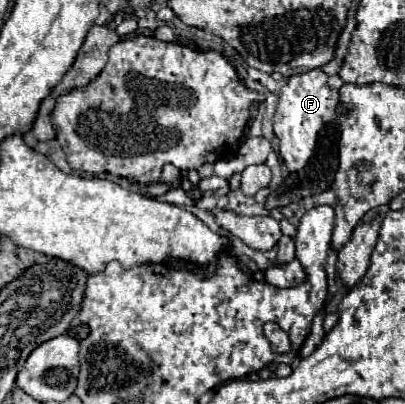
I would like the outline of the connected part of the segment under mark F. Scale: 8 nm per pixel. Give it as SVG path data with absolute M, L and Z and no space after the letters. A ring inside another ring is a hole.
M311 69L291 75L279 91L279 103L273 117L273 131L279 137L279 153L289 171L301 171L313 155L319 129L337 117L339 93L327 85L327 73Z

